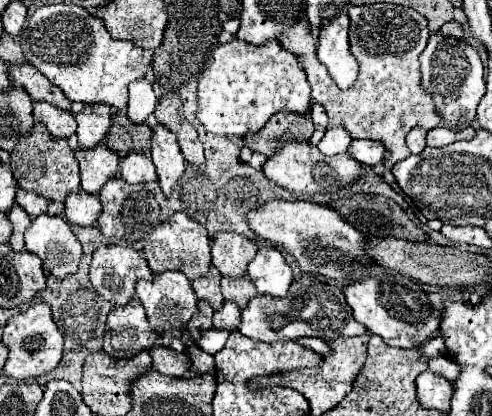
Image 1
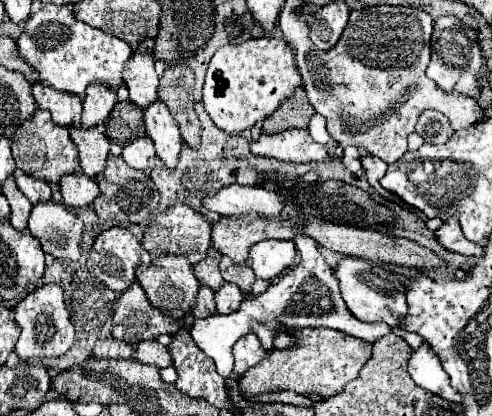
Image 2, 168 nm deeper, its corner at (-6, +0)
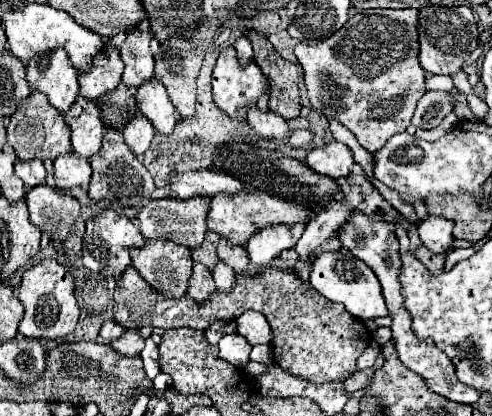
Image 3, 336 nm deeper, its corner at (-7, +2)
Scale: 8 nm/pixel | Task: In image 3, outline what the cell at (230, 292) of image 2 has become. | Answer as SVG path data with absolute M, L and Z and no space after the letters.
M219 260L219 262L213 266L211 274L213 274L213 278L215 278L215 284L217 284L217 290L219 290L219 292L229 292L229 290L233 288L233 284L235 284L235 272L233 272L233 268L229 268L225 262Z

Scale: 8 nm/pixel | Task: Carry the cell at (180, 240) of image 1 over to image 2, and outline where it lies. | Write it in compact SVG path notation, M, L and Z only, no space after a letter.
M176 204L164 212L158 212L152 216L144 238L142 238L142 246L148 250L148 254L152 258L160 258L160 256L184 256L188 258L188 262L192 266L196 266L198 262L202 262L208 254L210 248L210 234L212 234L212 226L210 222L204 218L204 214L192 210L186 204Z

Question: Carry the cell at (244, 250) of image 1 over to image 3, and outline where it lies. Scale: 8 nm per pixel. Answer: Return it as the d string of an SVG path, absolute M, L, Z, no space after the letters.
M245 186L243 192L235 192L235 194L219 192L217 196L211 198L209 214L207 214L207 228L235 244L245 244L251 238L251 234L255 234L259 228L265 228L267 224L297 224L305 216L307 216L305 208L289 204L283 198L273 196L265 190L255 190L255 188Z

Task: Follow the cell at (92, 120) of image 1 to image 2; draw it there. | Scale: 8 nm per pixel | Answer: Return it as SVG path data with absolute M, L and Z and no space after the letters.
M90 86L86 90L86 96L82 100L84 112L82 112L82 128L94 128L98 124L104 124L110 118L110 112L116 104L116 92L106 90L104 86Z

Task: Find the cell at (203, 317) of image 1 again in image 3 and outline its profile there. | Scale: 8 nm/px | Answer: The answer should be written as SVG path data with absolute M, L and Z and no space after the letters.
M195 264L193 266L193 274L191 274L191 280L189 280L187 292L189 292L189 296L193 296L199 302L207 300L215 292L213 276L203 264Z

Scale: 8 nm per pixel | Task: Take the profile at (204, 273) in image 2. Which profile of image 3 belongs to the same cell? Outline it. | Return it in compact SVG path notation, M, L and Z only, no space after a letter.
M207 232L205 234L205 240L199 244L199 246L195 246L193 250L191 250L191 256L193 256L193 262L199 262L199 264L205 264L209 270L217 264L217 252L215 252L215 248L217 248L217 242L219 242L219 236L215 234L215 232Z

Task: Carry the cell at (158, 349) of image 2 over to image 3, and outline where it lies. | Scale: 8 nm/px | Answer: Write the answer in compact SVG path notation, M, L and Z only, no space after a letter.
M125 330L121 338L117 340L111 340L109 346L115 348L119 354L125 354L125 356L139 356L141 350L143 350L143 338L135 332L135 330Z

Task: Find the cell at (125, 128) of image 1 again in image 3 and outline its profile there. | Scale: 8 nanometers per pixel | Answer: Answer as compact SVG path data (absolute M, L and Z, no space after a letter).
M119 82L119 86L113 92L107 92L99 100L101 120L107 128L123 130L127 126L127 120L135 116L135 90L127 88L125 82Z

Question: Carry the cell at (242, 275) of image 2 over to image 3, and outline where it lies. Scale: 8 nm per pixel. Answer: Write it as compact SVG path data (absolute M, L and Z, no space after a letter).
M219 238L217 256L219 256L225 264L229 264L237 274L243 272L243 270L247 268L247 264L249 264L249 256L247 256L245 248L239 246L239 244L233 244L233 242L225 240L225 238Z

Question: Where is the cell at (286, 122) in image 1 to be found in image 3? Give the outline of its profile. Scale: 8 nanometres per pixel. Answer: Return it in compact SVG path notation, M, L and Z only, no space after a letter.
M247 32L247 38L253 44L255 62L259 64L271 86L269 108L281 114L285 120L299 116L301 104L299 104L299 88L297 88L297 80L299 80L297 66L283 60L265 36L257 32Z

